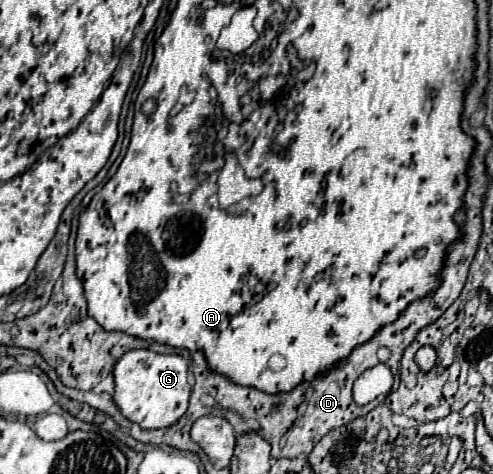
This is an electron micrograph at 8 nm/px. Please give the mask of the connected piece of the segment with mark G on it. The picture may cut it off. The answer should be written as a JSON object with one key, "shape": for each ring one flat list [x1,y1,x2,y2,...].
{"shape":[[129,350,113,366,115,380,113,402,125,418,137,422,141,428,155,430,173,426,187,410,191,384,189,384,191,358,179,354,157,354,151,350]]}

